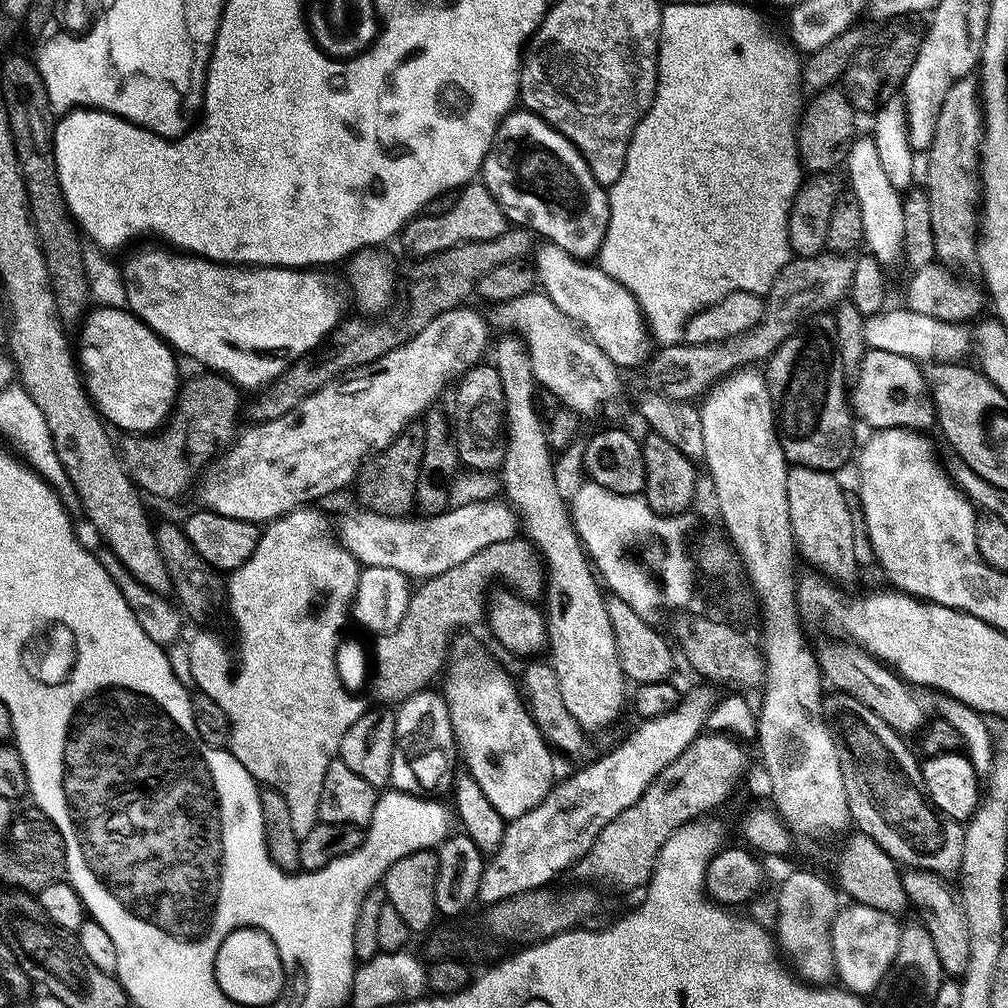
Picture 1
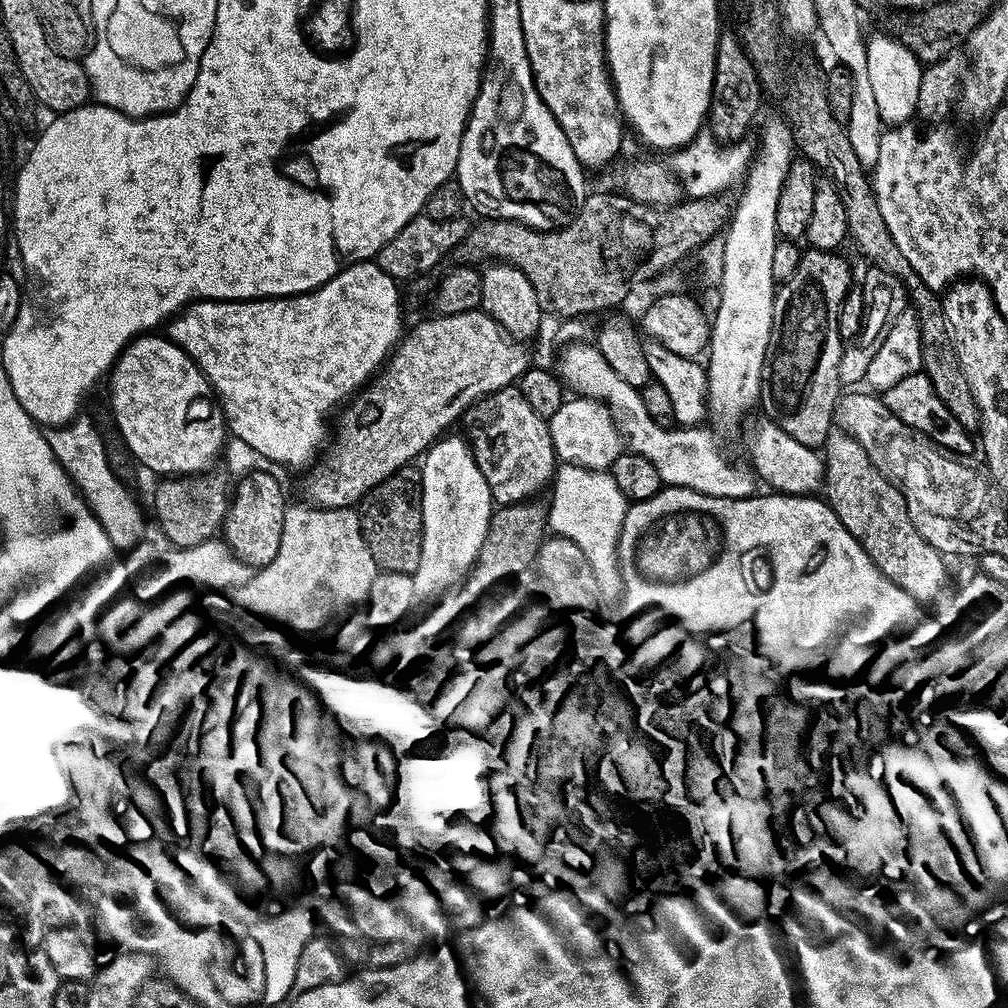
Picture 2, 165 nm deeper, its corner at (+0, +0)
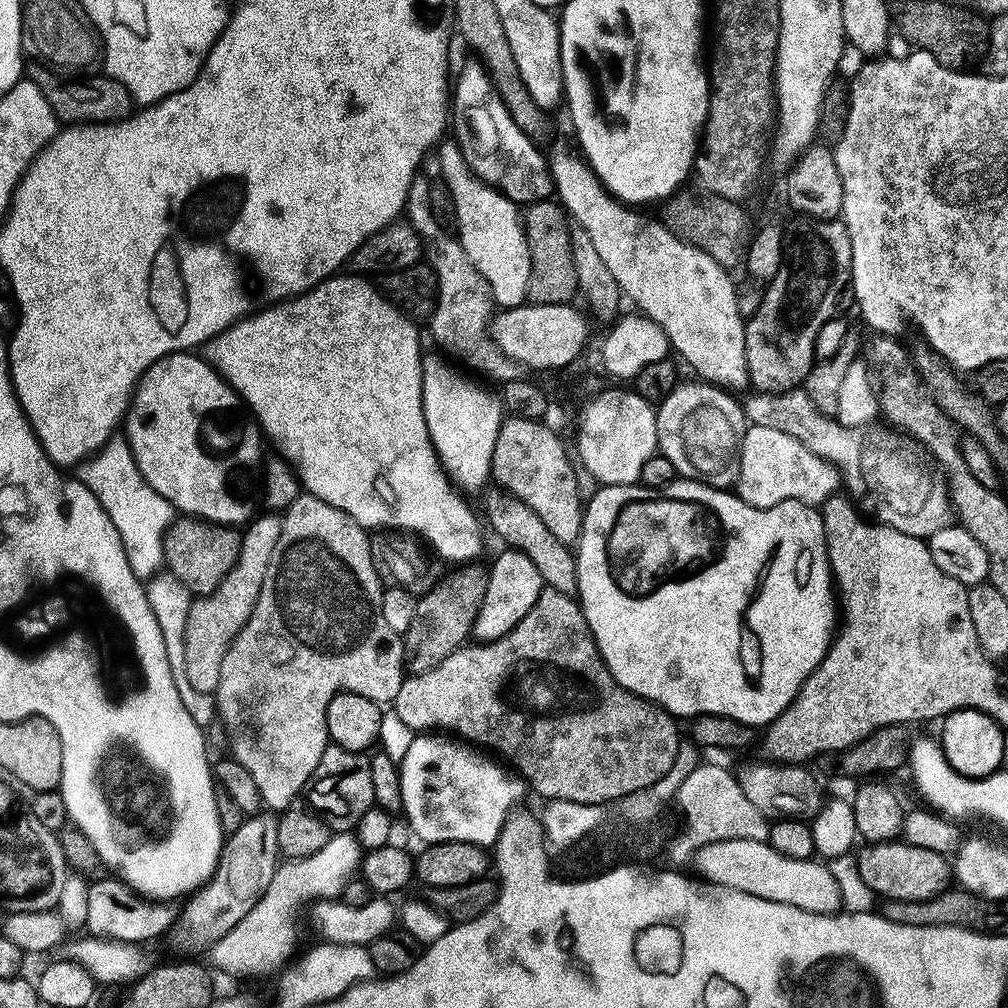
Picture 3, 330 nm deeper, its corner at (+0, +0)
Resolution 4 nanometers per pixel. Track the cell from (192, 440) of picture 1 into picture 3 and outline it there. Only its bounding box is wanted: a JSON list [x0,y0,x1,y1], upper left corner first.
[164,518,241,597]

